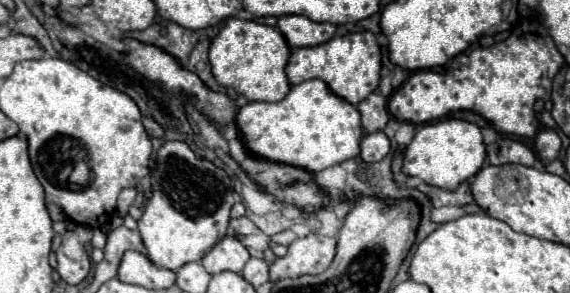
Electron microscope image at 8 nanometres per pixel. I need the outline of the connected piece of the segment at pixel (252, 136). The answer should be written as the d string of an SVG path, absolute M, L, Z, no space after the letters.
M322 79L292 85L290 93L278 103L246 103L236 115L236 127L250 155L306 171L322 171L358 157L358 143L362 139L356 107L334 95Z

